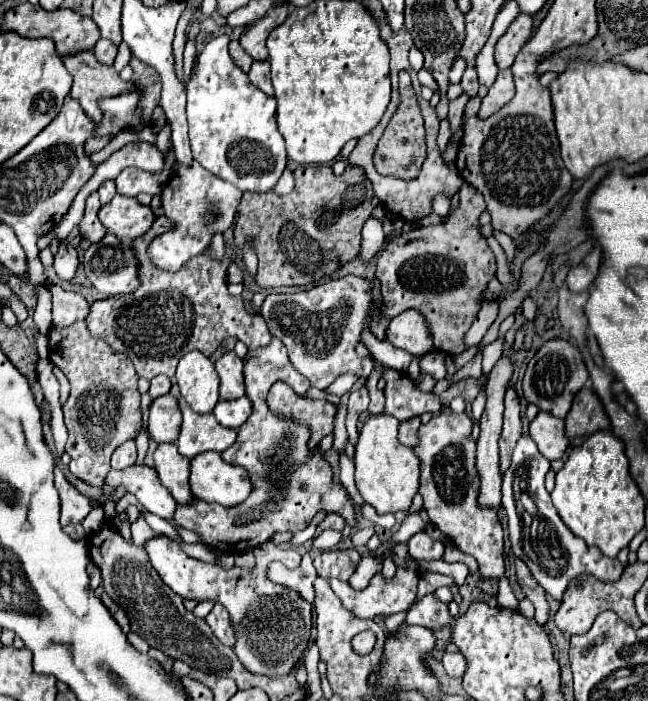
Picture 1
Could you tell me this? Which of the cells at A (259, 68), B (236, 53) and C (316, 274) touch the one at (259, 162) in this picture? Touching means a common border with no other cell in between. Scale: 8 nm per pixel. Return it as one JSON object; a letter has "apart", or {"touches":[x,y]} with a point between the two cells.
{"A":{"touches":[258,87]},"B":{"touches":[234,62]},"C":{"touches":[256,192]}}

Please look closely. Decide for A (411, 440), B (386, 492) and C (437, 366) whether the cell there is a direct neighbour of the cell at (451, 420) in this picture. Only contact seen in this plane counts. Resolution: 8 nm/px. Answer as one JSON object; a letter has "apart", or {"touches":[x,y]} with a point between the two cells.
{"A":{"touches":[418,437]},"B":{"touches":[419,468]},"C":"apart"}

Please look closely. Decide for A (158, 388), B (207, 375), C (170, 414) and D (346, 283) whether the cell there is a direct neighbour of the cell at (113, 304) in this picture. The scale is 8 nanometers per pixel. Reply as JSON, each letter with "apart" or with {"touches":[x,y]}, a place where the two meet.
{"A":{"touches":[160,374]},"B":{"touches":[187,353]},"C":"apart","D":{"touches":[266,325]}}

